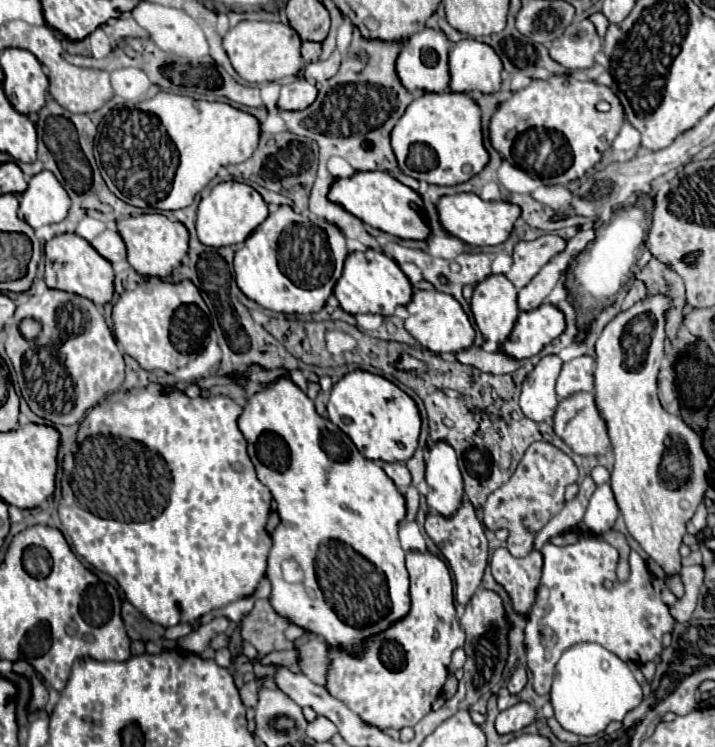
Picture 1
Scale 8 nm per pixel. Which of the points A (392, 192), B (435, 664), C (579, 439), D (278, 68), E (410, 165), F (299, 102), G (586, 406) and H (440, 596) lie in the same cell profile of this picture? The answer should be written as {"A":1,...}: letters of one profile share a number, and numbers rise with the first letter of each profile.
{"A":1,"B":2,"C":3,"D":4,"E":5,"F":6,"G":3,"H":2}

